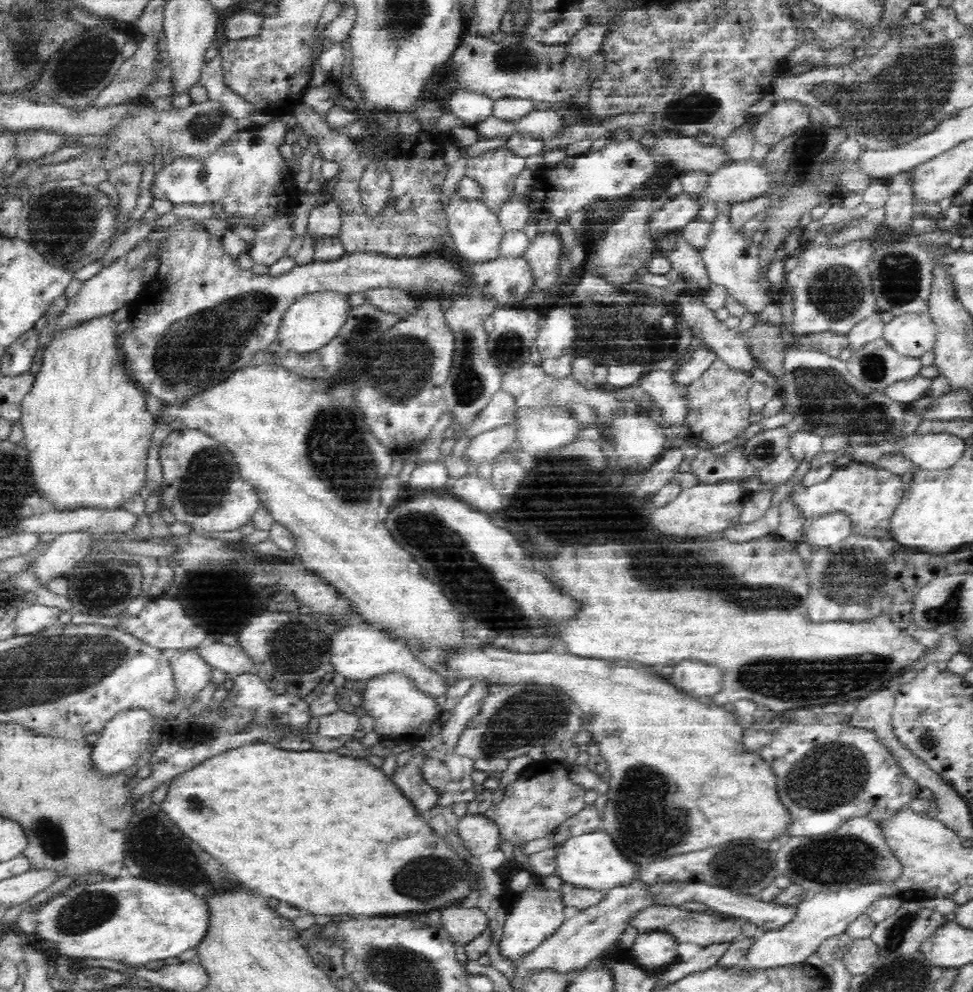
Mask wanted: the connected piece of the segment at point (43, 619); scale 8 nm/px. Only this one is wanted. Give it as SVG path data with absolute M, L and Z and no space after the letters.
M32 604L17 610L13 620L15 635L28 636L44 632L49 627L58 623L60 608Z

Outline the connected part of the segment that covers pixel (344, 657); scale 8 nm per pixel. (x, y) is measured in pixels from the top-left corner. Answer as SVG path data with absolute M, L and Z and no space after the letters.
M356 621L350 628L336 631L332 637L330 654L336 672L352 681L356 682L364 679L372 681L381 679L384 676L402 676L404 679L409 680L420 692L431 696L444 694L440 685L438 685L438 681L436 681L436 677L424 672L406 647L391 639L376 627L368 627L366 624Z

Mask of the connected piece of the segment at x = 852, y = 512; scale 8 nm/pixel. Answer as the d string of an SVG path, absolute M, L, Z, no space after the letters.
M850 461L849 465L836 469L836 472L824 482L816 483L812 486L806 486L803 482L792 484L790 492L786 494L786 497L778 506L778 520L785 521L783 520L784 515L796 515L796 518L792 521L800 521L800 524L803 524L804 522L812 522L830 512L840 511L850 521L851 535L854 535L854 537L872 538L875 537L874 530L876 530L878 524L882 520L891 520L894 516L897 506L904 496L904 491L905 482L902 481L901 475L896 476L894 473L876 468L871 463L855 463Z

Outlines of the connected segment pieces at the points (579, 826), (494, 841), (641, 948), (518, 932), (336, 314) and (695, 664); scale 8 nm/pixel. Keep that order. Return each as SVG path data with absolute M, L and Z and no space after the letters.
M585 805L578 813L567 818L554 829L554 844L560 844L570 836L594 832L599 829L601 822L597 808L594 805Z
M464 815L457 822L459 835L470 856L482 856L499 848L500 830L489 815Z
M648 931L636 937L634 944L625 953L625 959L647 974L658 975L678 962L678 953L676 952L678 945L679 942L672 935L662 931Z
M541 881L534 882L522 894L513 897L511 911L507 914L502 936L498 940L498 952L506 962L516 964L527 952L534 950L544 942L558 924L564 921L561 895L555 891L547 891Z
M328 291L298 296L280 316L275 338L286 351L312 352L328 343L330 339L334 339L338 328L346 320L348 308L348 303L344 301L344 293Z
M690 658L680 660L665 680L689 696L712 697L723 687L721 673L716 666Z

